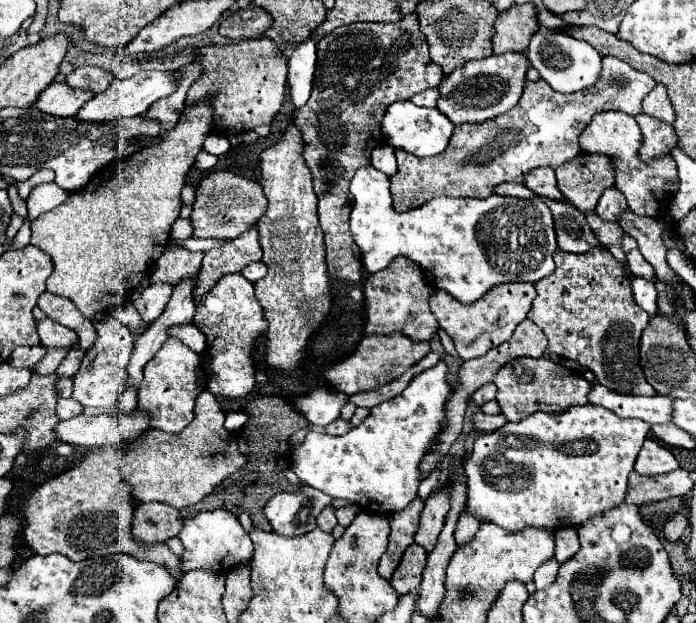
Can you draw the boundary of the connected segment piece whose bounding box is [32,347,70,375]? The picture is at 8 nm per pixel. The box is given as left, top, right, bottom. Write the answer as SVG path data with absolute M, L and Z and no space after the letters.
M46 347L46 355L32 367L32 373L36 375L50 375L56 371L56 367L62 363L62 359L68 355L70 349L56 349L56 347Z

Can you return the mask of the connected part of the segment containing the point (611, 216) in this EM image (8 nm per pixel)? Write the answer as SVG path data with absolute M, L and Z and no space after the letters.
M610 187L602 193L598 205L596 205L596 215L604 221L618 221L620 213L626 211L626 199L622 197L622 193L618 193L616 187Z

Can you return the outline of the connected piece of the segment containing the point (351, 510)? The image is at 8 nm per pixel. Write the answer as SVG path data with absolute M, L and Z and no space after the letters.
M342 507L342 509L334 509L334 515L338 517L338 525L348 527L352 523L352 519L358 515L358 507Z

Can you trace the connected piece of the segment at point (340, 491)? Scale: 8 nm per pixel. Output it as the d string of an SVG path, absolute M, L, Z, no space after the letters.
M440 361L436 367L426 369L424 373L416 375L408 387L394 399L382 401L380 405L370 409L370 415L350 433L342 436L331 436L326 433L308 433L302 445L294 447L290 457L290 467L300 481L330 493L332 497L344 497L360 505L368 513L394 513L402 511L416 499L416 491L420 485L418 477L418 461L422 453L434 443L434 437L442 431L442 417L444 417L444 403L450 395L450 387L446 383L448 367Z

